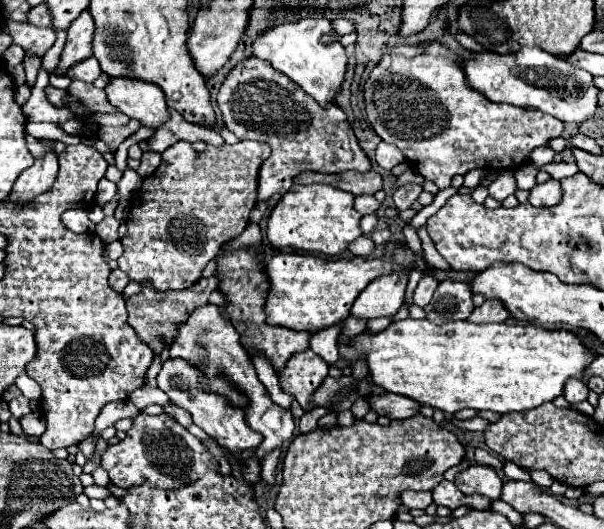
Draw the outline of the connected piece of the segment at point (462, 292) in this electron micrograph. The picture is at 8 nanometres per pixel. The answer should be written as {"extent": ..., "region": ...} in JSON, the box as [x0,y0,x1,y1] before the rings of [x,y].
{"extent":[425,281,473,323],"region":[[[441,281],[435,289],[431,303],[425,307],[427,319],[433,323],[449,323],[467,319],[473,311],[471,291],[467,283],[461,281]]]}

